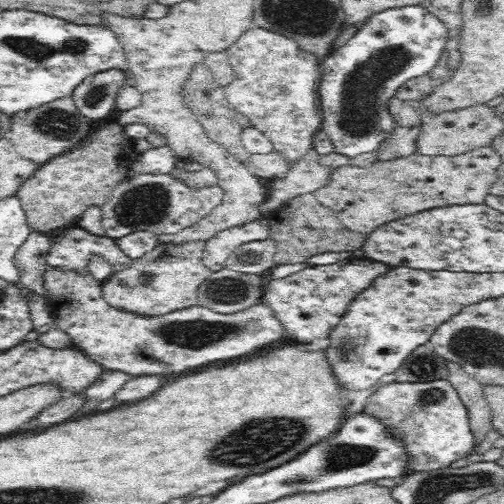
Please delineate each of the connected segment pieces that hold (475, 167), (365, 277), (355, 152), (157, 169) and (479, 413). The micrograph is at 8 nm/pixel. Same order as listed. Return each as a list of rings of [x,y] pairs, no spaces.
[[[488,145],[458,156],[424,156],[414,152],[386,162],[376,161],[371,167],[346,164],[332,169],[330,184],[313,194],[320,205],[336,213],[344,228],[367,236],[374,228],[434,208],[482,205],[497,182],[497,171],[502,163]]]
[[[354,257],[334,264],[304,267],[291,275],[272,278],[266,292],[261,296],[261,302],[270,307],[288,338],[302,340],[302,344],[327,338],[334,325],[342,318],[342,314],[346,312],[347,304],[350,304],[354,295],[373,283],[373,280],[387,268],[390,268],[390,265],[370,258],[362,260]]]
[[[422,4],[382,9],[358,24],[354,36],[342,48],[330,52],[321,61],[322,76],[318,86],[322,117],[320,125],[334,145],[334,152],[351,159],[376,151],[380,141],[396,126],[388,112],[387,100],[394,96],[402,83],[427,73],[438,62],[446,45],[445,24]]]
[[[168,145],[144,150],[134,162],[130,163],[130,177],[139,173],[171,175],[176,168],[174,163],[177,159],[176,152]]]
[[[447,362],[447,367],[448,381],[452,383],[467,412],[469,429],[473,436],[473,448],[469,450],[466,457],[472,456],[491,429],[491,414],[483,395],[483,384],[478,384],[475,378],[466,374],[456,363]]]

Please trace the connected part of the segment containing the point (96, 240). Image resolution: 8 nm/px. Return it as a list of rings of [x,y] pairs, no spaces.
[[[80,226],[61,228],[55,231],[53,236],[52,245],[45,258],[45,263],[50,267],[88,271],[87,262],[92,253],[100,253],[114,266],[130,264],[133,261],[121,251],[118,240],[95,236]]]

